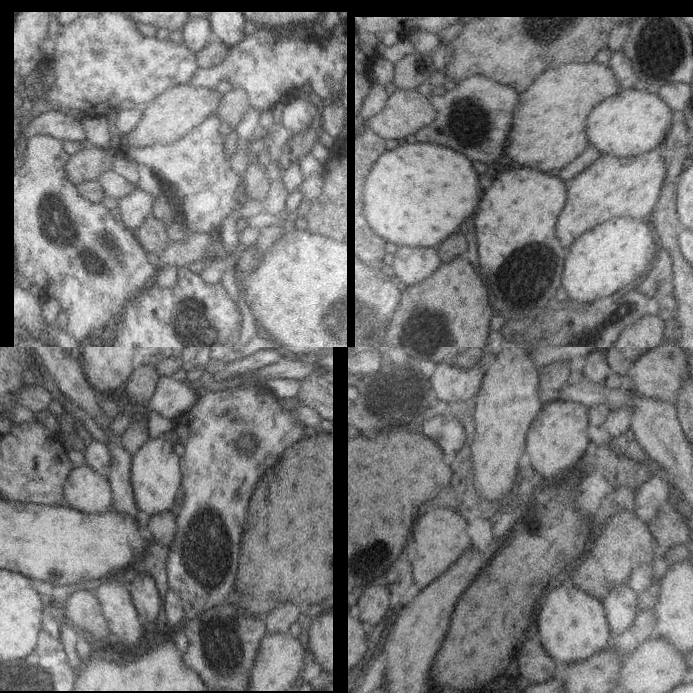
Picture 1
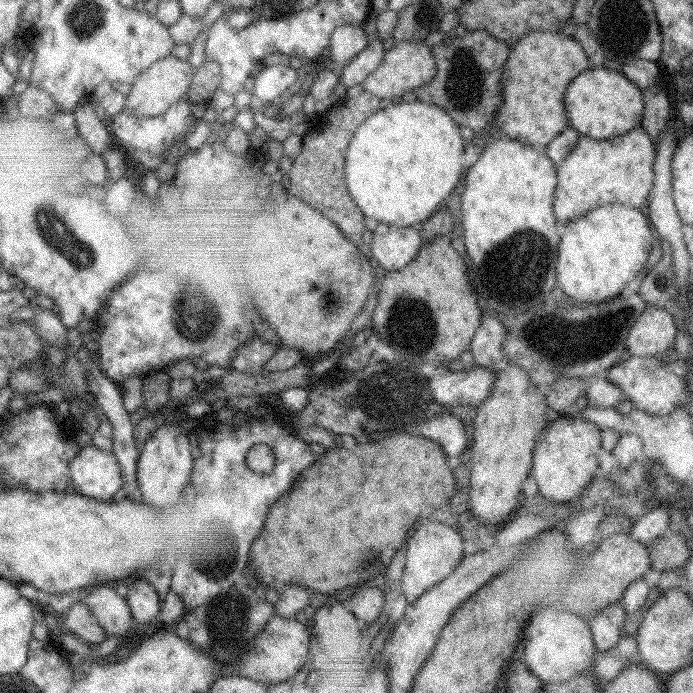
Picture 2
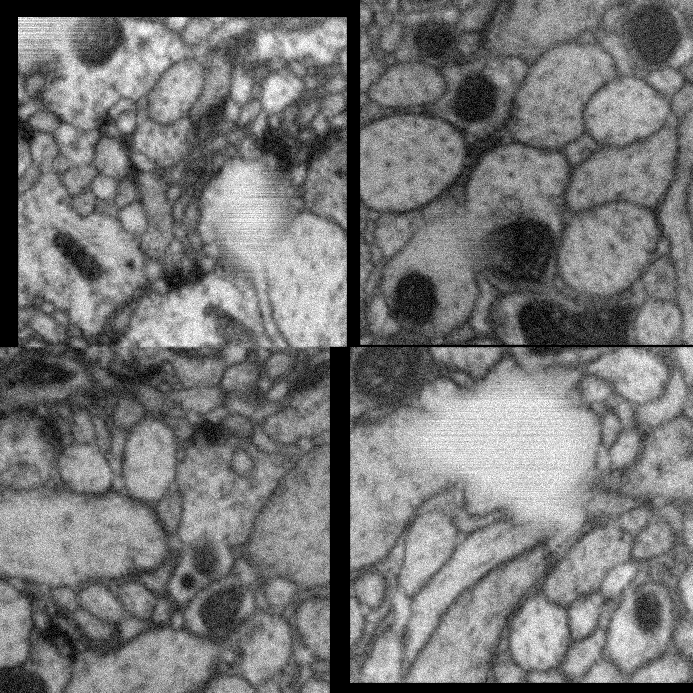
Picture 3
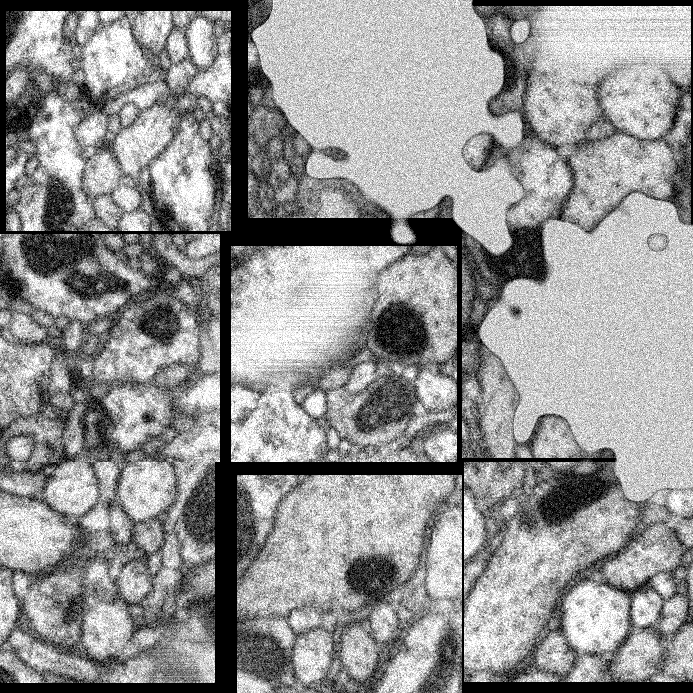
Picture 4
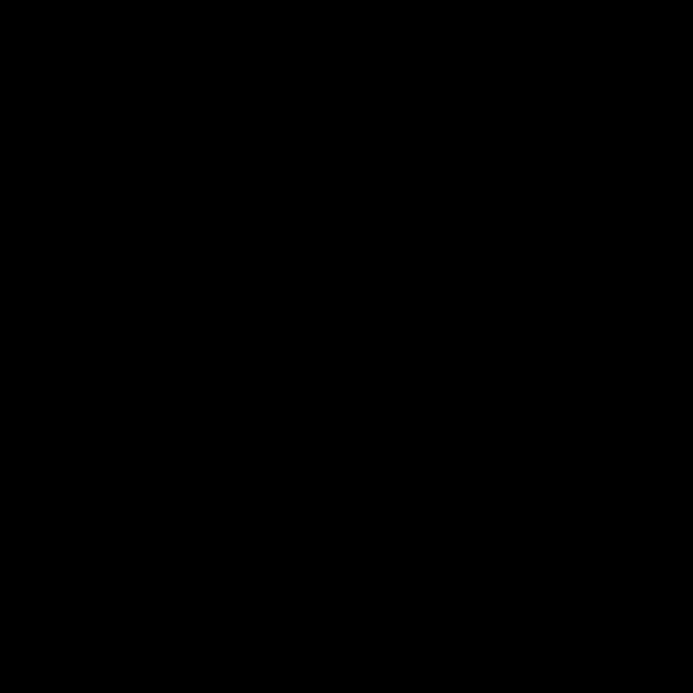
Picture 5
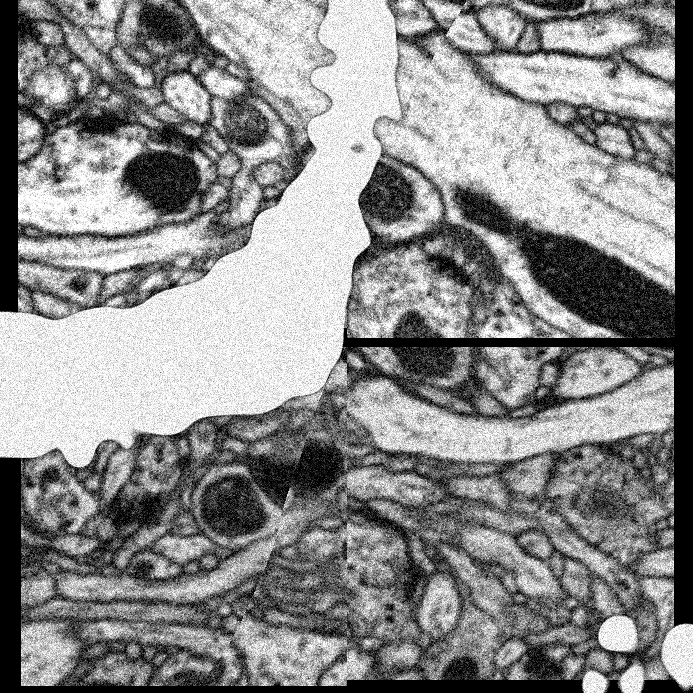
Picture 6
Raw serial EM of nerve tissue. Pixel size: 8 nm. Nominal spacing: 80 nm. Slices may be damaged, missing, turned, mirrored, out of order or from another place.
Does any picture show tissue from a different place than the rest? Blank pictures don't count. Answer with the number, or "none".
6

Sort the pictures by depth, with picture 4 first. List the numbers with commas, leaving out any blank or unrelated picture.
4, 1, 2, 3

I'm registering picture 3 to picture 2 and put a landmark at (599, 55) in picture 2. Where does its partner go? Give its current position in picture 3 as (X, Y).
(630, 65)

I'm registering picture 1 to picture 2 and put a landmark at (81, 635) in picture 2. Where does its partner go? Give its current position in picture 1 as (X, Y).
(87, 625)

